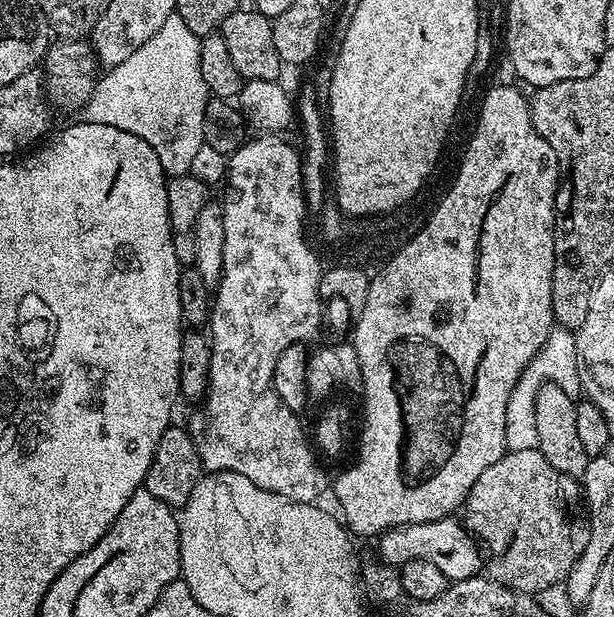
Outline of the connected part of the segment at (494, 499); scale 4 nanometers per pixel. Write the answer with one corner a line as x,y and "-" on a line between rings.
537,448
507,450
497,464
489,464
489,468
477,476
477,484
473,484
469,492
465,503
466,521
485,543
486,553
487,550
491,553
491,559
485,562
486,573
510,590
539,596
542,590
564,581
564,571
569,566
567,522
555,503
559,494
555,481
554,468

